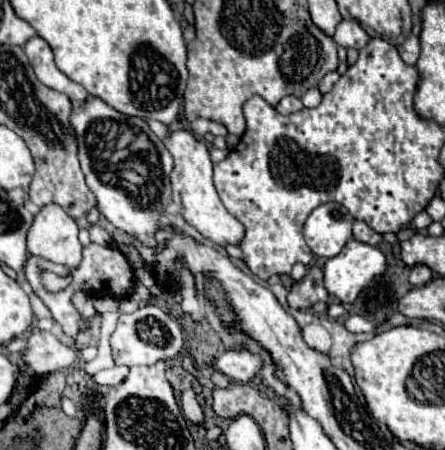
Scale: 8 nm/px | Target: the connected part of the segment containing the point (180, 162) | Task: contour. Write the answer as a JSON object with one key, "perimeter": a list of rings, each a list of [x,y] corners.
{"perimeter":[[[175,130],[165,140],[167,150],[171,152],[175,160],[175,168],[171,172],[171,184],[173,184],[173,202],[181,206],[183,218],[207,240],[211,240],[217,246],[225,244],[241,244],[245,236],[245,226],[227,212],[223,206],[215,186],[213,186],[213,162],[207,152],[207,144],[203,138],[197,138],[195,134],[187,130]]]}

